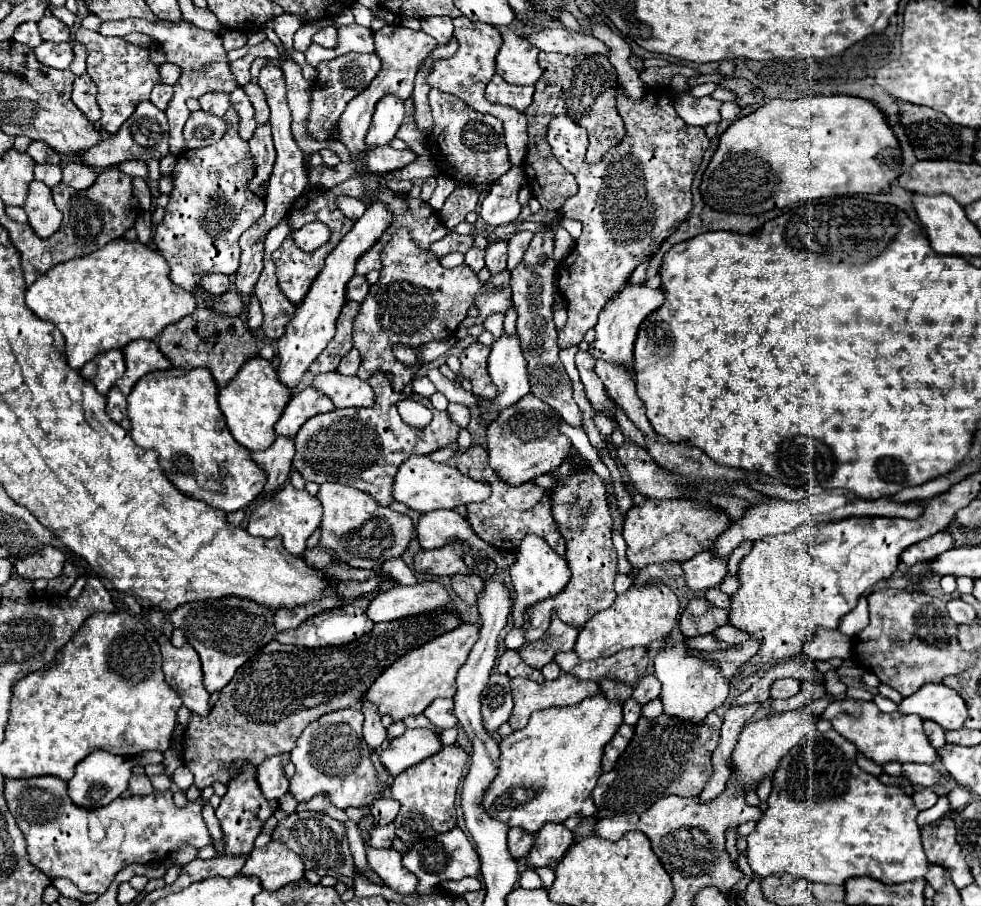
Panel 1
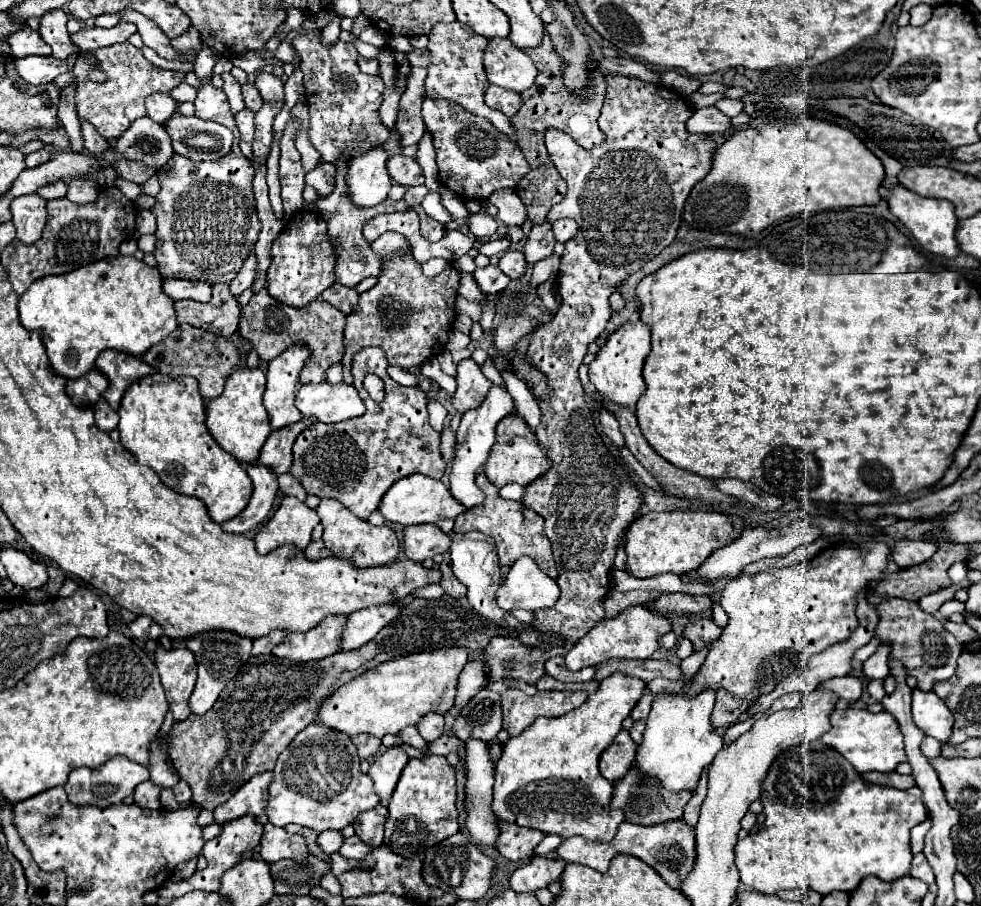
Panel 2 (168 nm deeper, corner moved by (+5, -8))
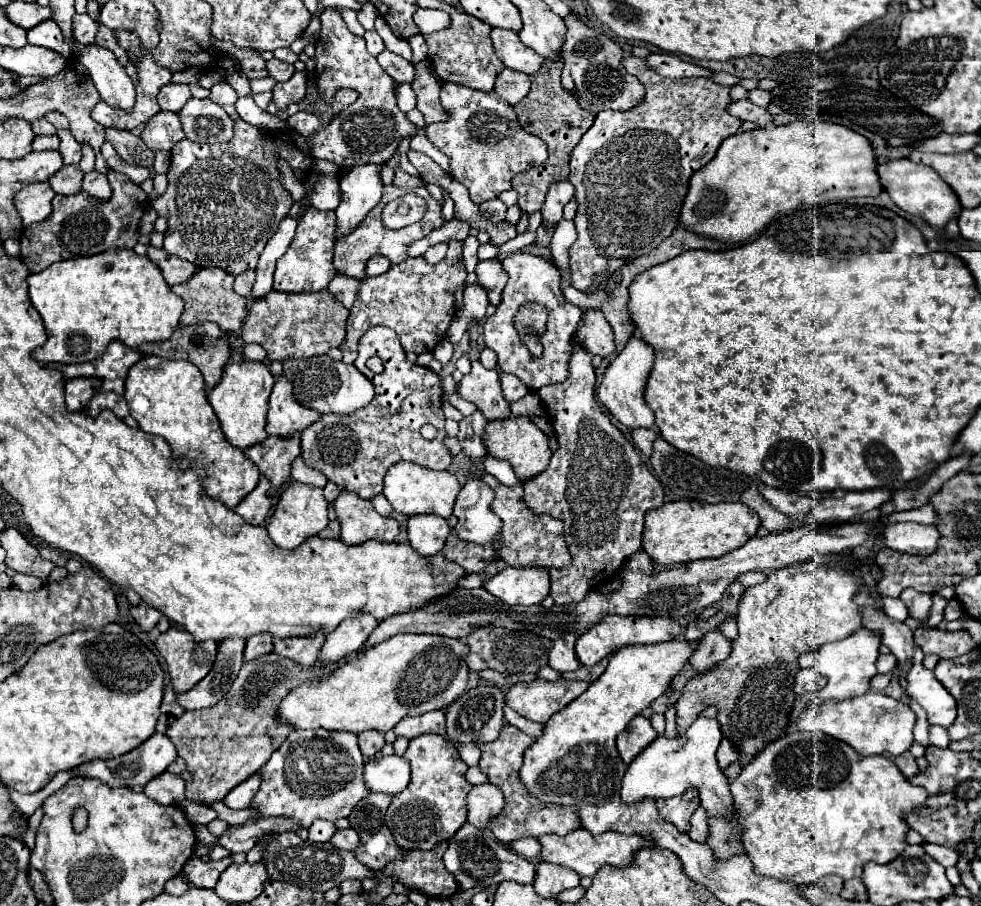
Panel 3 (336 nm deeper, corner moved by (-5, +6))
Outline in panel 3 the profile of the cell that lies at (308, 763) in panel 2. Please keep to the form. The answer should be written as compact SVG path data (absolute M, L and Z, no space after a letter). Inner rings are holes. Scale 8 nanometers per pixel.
M327 729L291 731L283 745L257 771L261 787L251 801L257 817L287 817L309 829L315 819L337 821L369 795L363 783L363 755L355 733L337 733Z

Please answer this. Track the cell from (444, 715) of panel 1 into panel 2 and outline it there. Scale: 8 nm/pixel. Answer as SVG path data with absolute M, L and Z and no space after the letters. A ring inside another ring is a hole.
M439 713L423 715L421 721L417 723L417 729L419 729L419 733L421 733L421 737L425 741L433 741L433 739L441 737L443 735L443 727L445 727L445 719Z

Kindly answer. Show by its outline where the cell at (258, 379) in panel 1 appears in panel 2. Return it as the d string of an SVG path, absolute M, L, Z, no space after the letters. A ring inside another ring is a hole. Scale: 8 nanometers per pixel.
M243 367L235 369L227 377L225 391L217 399L207 401L205 405L209 433L227 453L231 453L241 463L257 461L257 455L261 453L265 439L273 431L269 427L269 413L263 407L263 393L265 393L265 373L261 369Z

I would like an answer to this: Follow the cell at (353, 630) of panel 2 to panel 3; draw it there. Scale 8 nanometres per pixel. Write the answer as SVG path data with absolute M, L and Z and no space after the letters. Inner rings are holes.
M367 613L341 621L339 629L335 629L333 633L327 635L327 639L319 651L317 663L331 665L331 663L337 663L337 661L349 657L351 653L359 651L377 625L379 623L371 615L367 617Z

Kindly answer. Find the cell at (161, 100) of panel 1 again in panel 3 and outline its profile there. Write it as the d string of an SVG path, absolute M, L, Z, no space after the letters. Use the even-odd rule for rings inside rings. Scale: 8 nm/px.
M169 83L165 85L159 95L157 95L157 103L163 111L173 111L179 113L179 109L183 109L183 105L191 99L191 91L187 85L175 85Z

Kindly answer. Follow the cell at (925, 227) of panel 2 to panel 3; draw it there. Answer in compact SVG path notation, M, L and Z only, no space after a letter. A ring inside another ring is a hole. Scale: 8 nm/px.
M895 159L887 163L879 163L877 175L879 175L881 187L889 193L889 197L899 209L911 215L923 217L933 227L943 229L951 221L951 217L955 217L955 213L961 211L961 205L955 199L955 193L951 191L951 187L929 165L913 163L911 159Z

